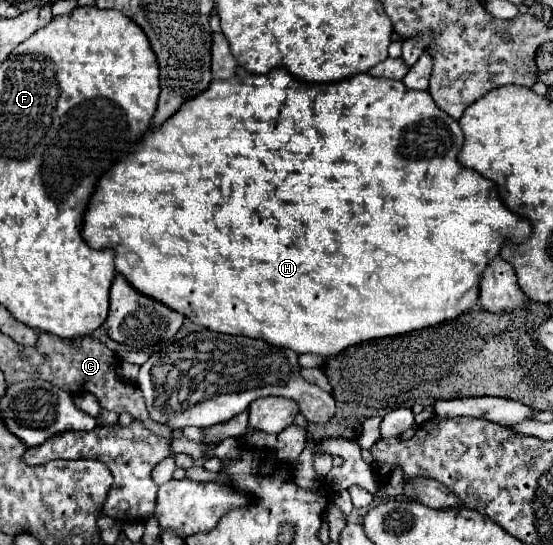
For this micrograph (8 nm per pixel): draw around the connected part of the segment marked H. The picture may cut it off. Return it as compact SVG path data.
M274 68L272 72L264 74L264 76L246 76L246 78L230 78L230 80L212 80L210 88L206 88L206 92L198 94L194 100L188 100L186 104L182 104L182 108L178 108L178 114L170 116L170 120L166 120L166 124L162 124L162 128L154 128L150 132L146 132L146 136L142 136L142 140L138 140L138 144L134 144L134 148L130 148L130 152L126 156L120 156L118 162L114 164L114 168L110 168L110 172L104 172L104 176L100 176L98 184L94 186L94 194L90 196L90 204L86 206L86 216L84 216L84 226L82 226L82 236L86 240L86 244L94 250L106 250L108 246L114 250L116 254L116 272L122 274L132 288L136 288L138 292L142 292L144 296L150 296L158 302L164 302L168 308L174 308L174 312L180 312L184 318L192 320L194 324L200 324L208 330L214 332L222 332L222 334L240 334L240 336L250 336L250 338L262 338L268 340L274 346L282 346L282 348L290 348L296 354L320 354L320 356L336 356L340 354L344 348L366 342L366 340L374 340L374 338L386 338L386 336L400 336L400 334L408 334L420 328L428 328L428 326L436 326L440 322L446 322L450 318L456 318L458 314L470 310L476 302L478 302L478 284L480 284L480 274L486 266L486 262L490 258L494 258L500 252L500 246L504 242L504 238L508 240L526 240L530 234L530 224L528 220L518 218L514 212L510 212L498 198L496 186L488 180L484 180L478 172L474 170L466 170L458 164L458 150L462 148L462 130L458 126L456 120L452 120L446 112L442 112L432 96L428 92L418 92L418 90L406 90L406 86L398 80L386 80L386 78L372 78L370 74L356 74L352 78L340 80L340 82L332 82L332 84L308 84L308 82L300 82L296 78L292 78L284 68Z

